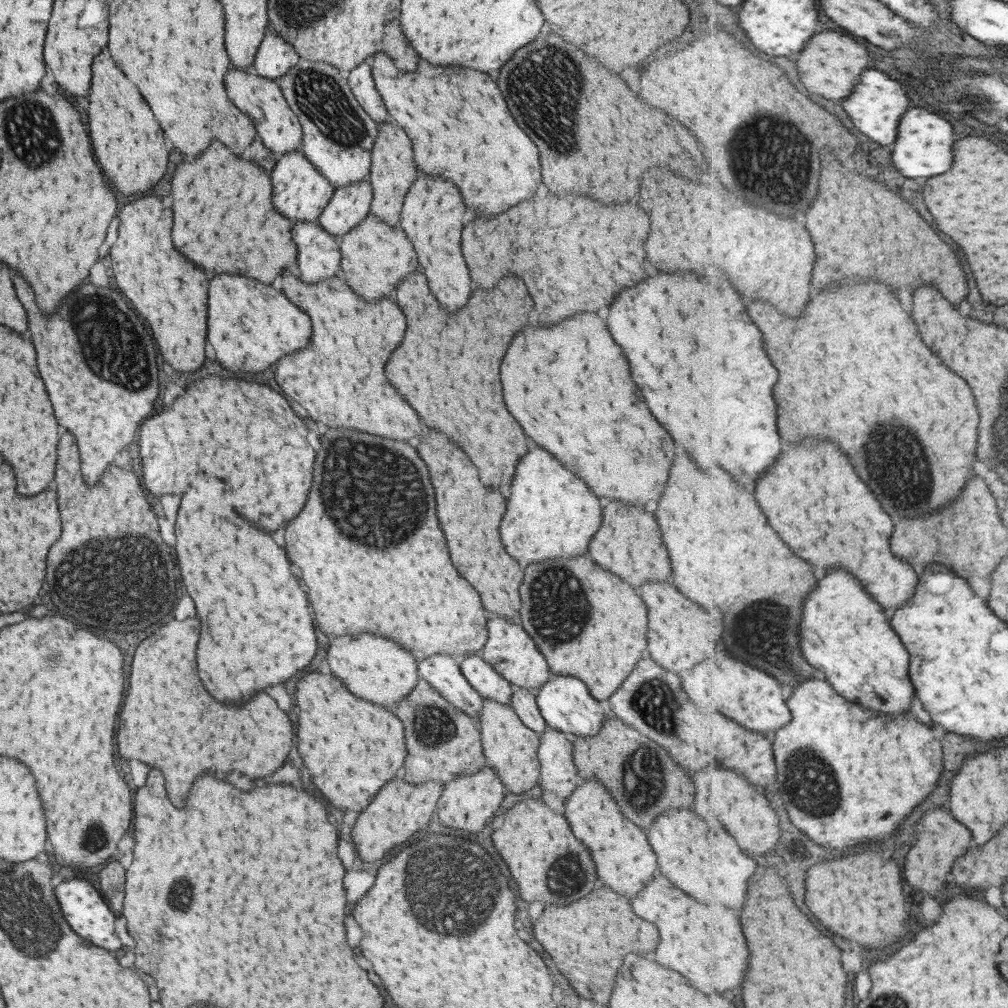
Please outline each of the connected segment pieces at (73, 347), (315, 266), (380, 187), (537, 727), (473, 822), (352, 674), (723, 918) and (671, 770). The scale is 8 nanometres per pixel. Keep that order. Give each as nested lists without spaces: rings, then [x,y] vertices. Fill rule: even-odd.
[[[14,276],[14,288],[18,292],[18,300],[24,304],[28,312],[28,326],[32,332],[32,342],[38,352],[38,368],[44,378],[46,390],[50,394],[50,400],[54,404],[54,416],[58,424],[62,424],[68,432],[74,434],[78,448],[80,448],[80,460],[82,460],[82,476],[88,486],[94,486],[98,478],[106,472],[114,462],[116,454],[122,452],[136,436],[138,426],[148,416],[154,416],[156,400],[158,400],[158,368],[156,368],[156,348],[150,332],[146,332],[144,318],[138,318],[136,310],[132,310],[132,304],[116,290],[112,288],[98,288],[94,284],[84,284],[76,292],[72,292],[60,310],[50,318],[44,320],[36,306],[36,298],[32,294],[32,288],[22,276]],[[56,354],[60,356],[60,364],[64,372],[56,372]],[[108,384],[114,384],[118,388],[118,400],[124,406],[110,406],[108,404]]]
[[[295,222],[292,238],[298,248],[297,262],[300,278],[316,284],[336,276],[341,264],[341,249],[338,238],[326,232],[315,222]]]
[[[390,120],[377,122],[379,133],[376,137],[371,156],[371,169],[368,182],[373,188],[373,199],[369,212],[377,216],[384,224],[396,226],[400,220],[402,204],[408,188],[416,180],[416,164],[412,156],[410,138],[400,130],[400,126],[390,124]]]
[[[514,687],[510,706],[530,730],[540,735],[546,730],[547,724],[540,713],[535,697],[535,691]]]
[[[485,766],[474,774],[459,776],[444,783],[438,802],[438,818],[448,828],[464,830],[464,832],[480,832],[484,830],[486,822],[494,818],[494,812],[500,808],[500,802],[504,800],[506,792],[496,771]]]
[[[372,634],[336,638],[328,650],[326,660],[330,664],[330,672],[338,676],[354,696],[360,696],[380,706],[390,706],[388,710],[402,702],[420,679],[416,660],[408,650],[400,648],[396,642]]]
[[[654,878],[644,894],[638,894],[632,902],[634,914],[656,924],[660,944],[656,948],[656,962],[680,972],[688,982],[704,994],[722,994],[736,990],[744,984],[744,972],[748,972],[752,952],[740,916],[730,908],[704,906],[694,902],[682,890],[676,890],[666,878]]]
[[[611,711],[603,728],[594,736],[574,736],[573,761],[583,778],[595,778],[618,802],[620,812],[636,826],[648,828],[668,808],[688,808],[694,802],[694,784],[686,772],[672,762],[668,752],[614,718]],[[678,790],[678,792],[676,792]],[[678,800],[678,806],[676,806]]]

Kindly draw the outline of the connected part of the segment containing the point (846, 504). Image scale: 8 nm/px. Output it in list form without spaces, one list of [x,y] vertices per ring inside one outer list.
[[[824,440],[794,446],[780,458],[780,466],[760,480],[756,496],[772,526],[784,534],[784,540],[800,558],[826,570],[852,570],[886,610],[902,608],[916,596],[921,575],[890,548],[896,528],[892,516],[834,442]]]

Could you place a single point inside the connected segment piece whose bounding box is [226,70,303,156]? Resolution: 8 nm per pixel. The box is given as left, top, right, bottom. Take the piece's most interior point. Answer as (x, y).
(261, 99)

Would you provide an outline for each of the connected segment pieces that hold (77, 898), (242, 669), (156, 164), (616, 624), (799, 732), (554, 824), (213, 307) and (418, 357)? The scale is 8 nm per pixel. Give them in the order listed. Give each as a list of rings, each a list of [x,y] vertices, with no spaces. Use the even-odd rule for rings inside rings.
[[[86,879],[70,880],[70,882],[64,882],[64,884],[56,886],[56,900],[58,900],[60,908],[62,908],[62,914],[64,914],[66,922],[84,940],[88,940],[88,942],[92,942],[96,946],[102,946],[106,950],[122,948],[122,942],[116,936],[116,930],[114,929],[116,917],[114,917],[106,902],[100,898],[98,890],[90,882],[86,882]]]
[[[238,514],[230,520],[230,524],[218,526],[220,534],[226,536],[228,542],[224,542],[222,548],[218,546],[212,556],[206,556],[200,550],[198,554],[192,554],[192,548],[188,552],[188,548],[184,546],[182,554],[178,554],[178,566],[182,568],[182,580],[196,604],[196,612],[202,622],[198,642],[200,680],[218,702],[226,706],[240,706],[260,690],[274,686],[276,682],[282,684],[298,672],[306,670],[318,650],[318,642],[306,594],[290,572],[286,552],[270,538],[270,534],[264,534],[258,528],[250,526]]]
[[[104,48],[104,52],[96,56],[92,64],[92,84],[88,130],[94,154],[104,174],[124,196],[146,194],[154,190],[168,170],[170,154],[166,148],[166,138],[142,94],[112,62],[108,48]]]
[[[586,556],[570,560],[558,558],[546,564],[544,568],[538,568],[536,564],[532,568],[526,568],[526,576],[520,586],[522,620],[517,616],[517,621],[524,624],[523,629],[545,656],[552,674],[576,676],[585,682],[596,700],[606,700],[620,688],[620,684],[628,678],[628,674],[642,658],[642,652],[646,650],[646,606],[640,596],[634,596],[634,590],[626,582],[622,582],[614,574],[608,574]]]
[[[816,678],[814,680],[806,680],[800,688],[796,688],[796,694],[790,698],[790,706],[792,706],[792,712],[796,714],[796,718],[788,724],[788,730],[780,730],[780,734],[776,732],[773,736],[775,744],[775,755],[777,758],[777,765],[780,768],[779,778],[780,784],[782,784],[782,794],[786,798],[786,802],[790,804],[791,820],[800,830],[804,830],[814,842],[826,846],[826,848],[834,848],[834,850],[840,850],[840,852],[848,852],[852,850],[854,846],[860,846],[860,844],[866,844],[866,842],[872,842],[872,840],[888,840],[892,838],[900,826],[908,820],[908,816],[922,806],[924,802],[927,802],[930,794],[936,790],[942,774],[947,770],[945,765],[945,746],[943,745],[943,735],[945,734],[945,728],[941,725],[926,725],[922,723],[912,714],[906,716],[904,712],[904,718],[894,718],[894,716],[872,716],[870,710],[866,710],[864,706],[858,706],[854,702],[848,702],[842,694],[836,692],[836,688],[826,680],[826,678]]]
[[[524,800],[503,814],[502,826],[492,834],[494,846],[510,866],[520,896],[526,902],[544,902],[546,906],[566,906],[592,892],[596,870],[586,846],[580,844],[565,815],[558,816],[552,808],[538,800]]]
[[[218,274],[210,280],[208,290],[208,342],[214,348],[214,354],[218,362],[230,370],[236,376],[244,374],[256,374],[268,370],[274,362],[278,362],[282,356],[292,354],[300,348],[304,348],[310,340],[312,328],[308,314],[296,310],[296,306],[278,290],[258,284],[254,280],[242,278],[242,276],[230,276],[230,274]]]
[[[416,270],[396,288],[396,302],[408,320],[408,328],[404,342],[392,356],[394,362],[388,360],[388,382],[416,408],[428,428],[437,429],[464,448],[478,466],[480,480],[486,486],[496,490],[510,486],[516,464],[528,452],[528,442],[502,400],[498,366],[506,356],[504,350],[508,350],[508,342],[500,342],[500,338],[510,338],[512,342],[512,334],[520,334],[520,330],[528,326],[528,314],[534,304],[526,286],[522,280],[508,276],[492,294],[472,294],[472,306],[468,306],[460,318],[448,318],[436,298],[428,294],[424,274]],[[448,396],[452,396],[452,402],[448,402]]]

